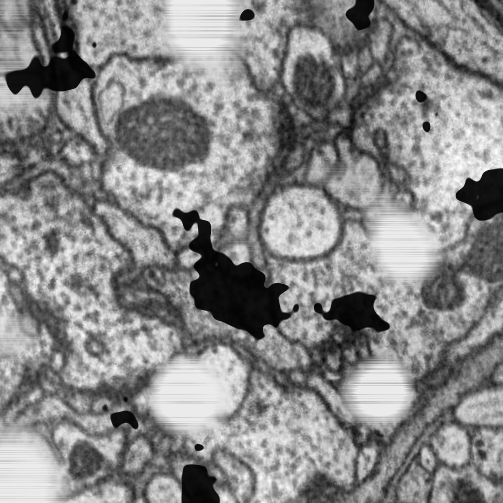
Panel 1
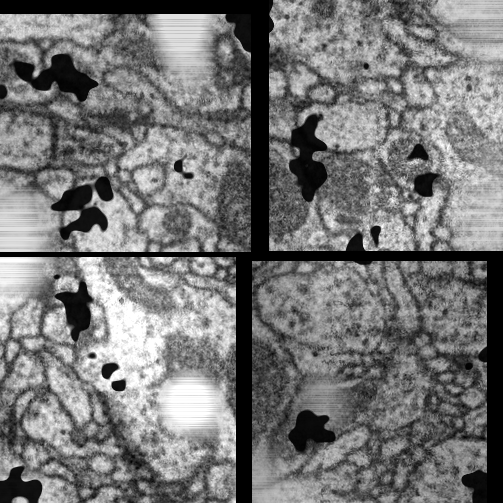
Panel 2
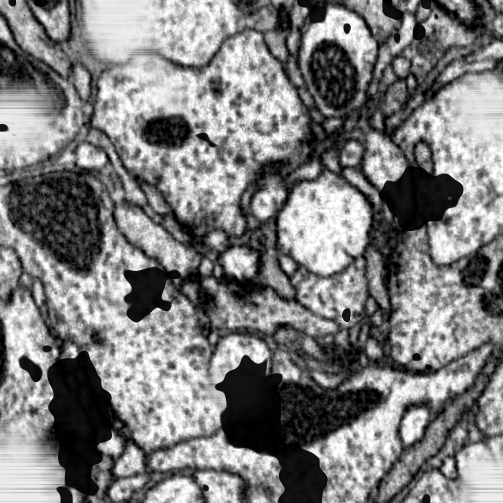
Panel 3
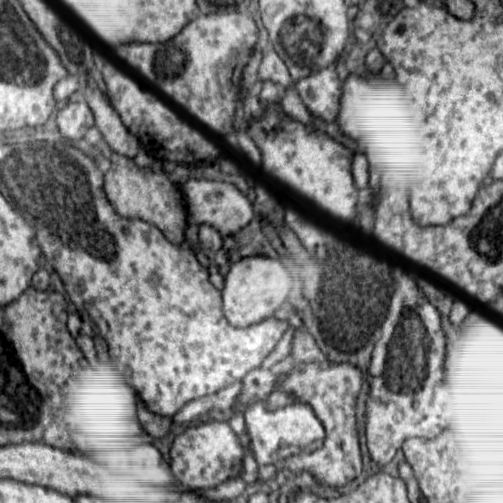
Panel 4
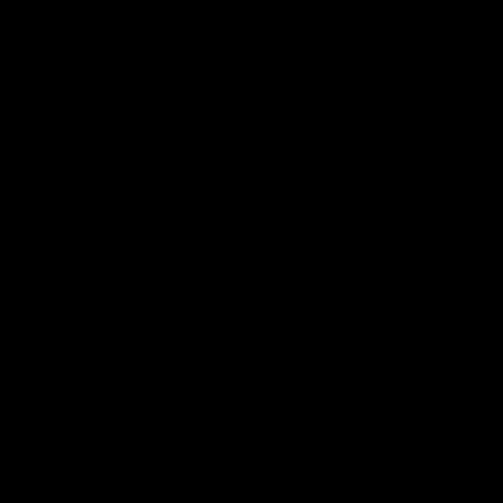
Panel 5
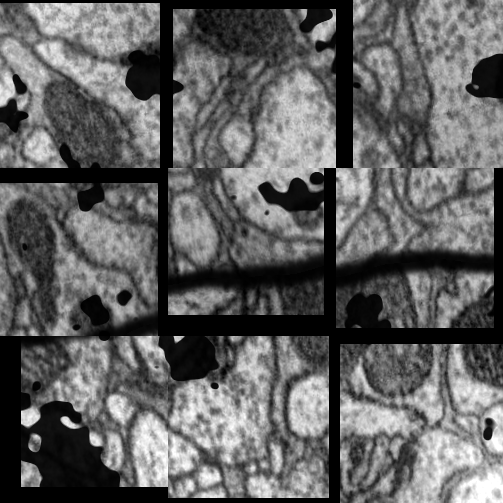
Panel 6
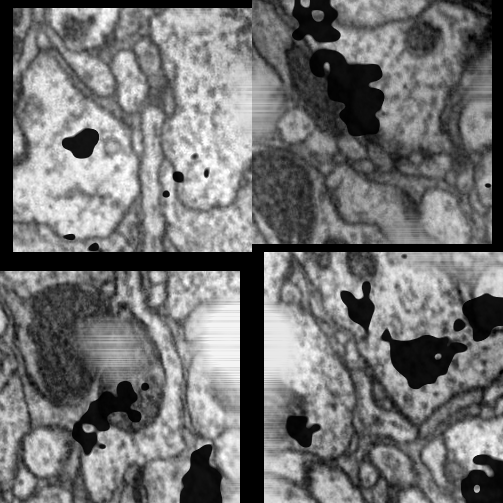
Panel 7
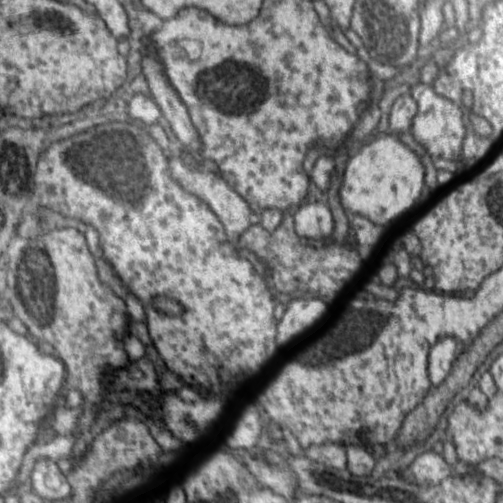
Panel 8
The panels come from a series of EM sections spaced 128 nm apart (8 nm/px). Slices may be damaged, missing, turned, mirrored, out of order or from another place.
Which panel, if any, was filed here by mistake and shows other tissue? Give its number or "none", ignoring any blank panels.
2

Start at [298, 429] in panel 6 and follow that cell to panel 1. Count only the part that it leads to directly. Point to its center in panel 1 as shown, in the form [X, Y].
[164, 494]

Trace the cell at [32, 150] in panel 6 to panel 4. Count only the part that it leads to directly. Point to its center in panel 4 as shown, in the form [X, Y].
[73, 121]

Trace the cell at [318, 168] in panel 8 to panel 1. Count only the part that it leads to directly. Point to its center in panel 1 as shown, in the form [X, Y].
[238, 221]

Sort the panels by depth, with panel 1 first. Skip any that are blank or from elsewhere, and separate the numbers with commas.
1, 8, 3, 4, 7, 6

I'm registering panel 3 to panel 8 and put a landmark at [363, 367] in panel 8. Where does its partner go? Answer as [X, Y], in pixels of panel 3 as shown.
[330, 452]

